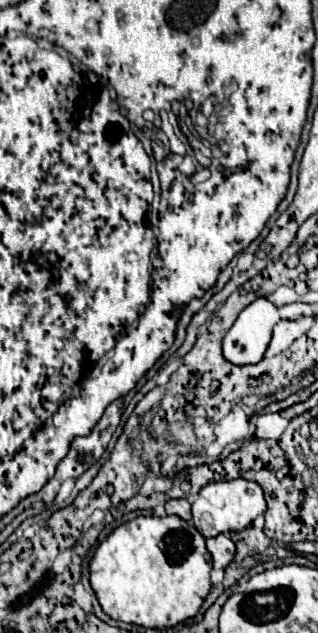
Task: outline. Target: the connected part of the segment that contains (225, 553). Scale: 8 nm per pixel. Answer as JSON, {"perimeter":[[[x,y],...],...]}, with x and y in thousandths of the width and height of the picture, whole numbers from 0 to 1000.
{"perimeter":[[[686,844],[686,847],[667,847],[667,850],[648,850],[648,866],[667,875],[673,900],[711,897],[730,888],[736,872],[742,872],[736,856],[711,844]]]}

